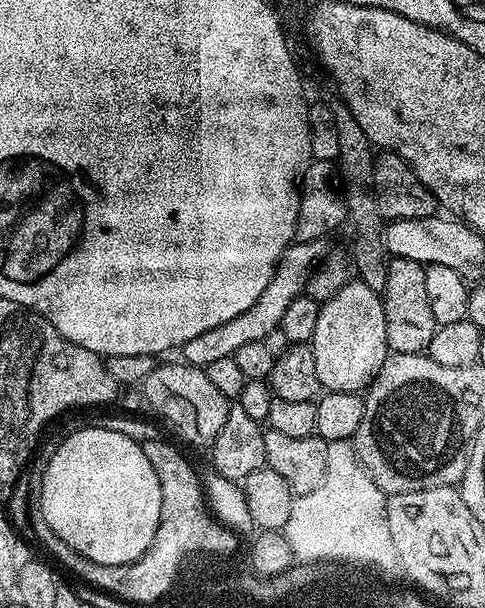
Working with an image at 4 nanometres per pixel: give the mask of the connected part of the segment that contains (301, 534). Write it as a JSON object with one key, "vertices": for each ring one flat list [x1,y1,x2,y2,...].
{"vertices":[[352,442,329,443,327,477,323,477,323,485,315,493,294,498,283,539,290,543,295,559,302,563,360,565,365,569,396,564,395,541,391,541,387,529,386,500,385,492,371,481,358,461]]}

